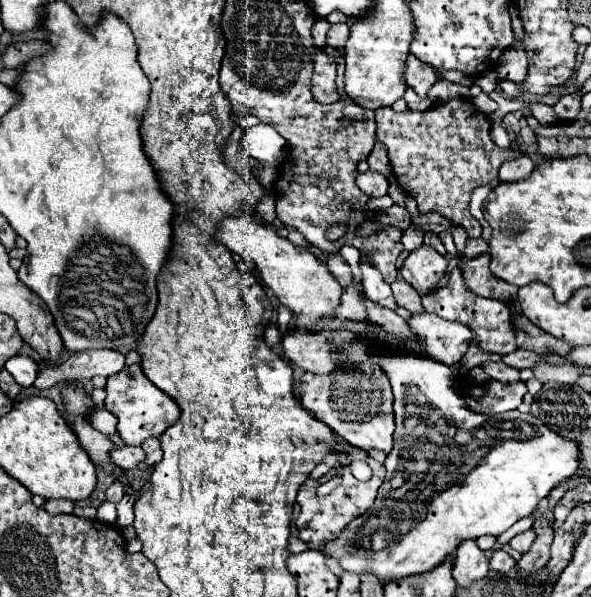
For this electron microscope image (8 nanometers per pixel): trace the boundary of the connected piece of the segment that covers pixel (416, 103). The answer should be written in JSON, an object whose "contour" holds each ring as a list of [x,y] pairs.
{"contour":[[[407,87],[404,93],[404,100],[408,103],[410,109],[416,109],[416,111],[426,111],[428,107],[432,107],[432,101],[418,97],[416,93],[412,93],[412,88]]]}

